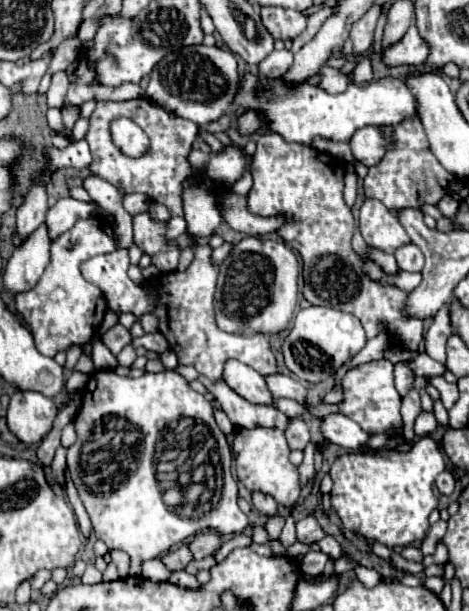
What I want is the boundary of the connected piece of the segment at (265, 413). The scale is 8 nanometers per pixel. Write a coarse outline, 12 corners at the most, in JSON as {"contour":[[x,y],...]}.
{"contour":[[224,381],[202,385],[236,427],[286,429],[288,417],[274,407],[246,403]]}

